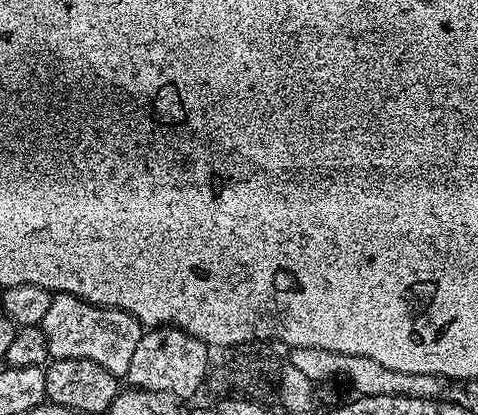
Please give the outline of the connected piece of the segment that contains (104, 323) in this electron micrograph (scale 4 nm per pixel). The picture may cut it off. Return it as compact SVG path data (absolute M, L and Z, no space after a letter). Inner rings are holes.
M59 293L53 294L42 326L52 359L89 359L117 377L127 376L130 360L134 358L138 341L145 333L145 328L129 311L118 307L96 307L77 295Z

